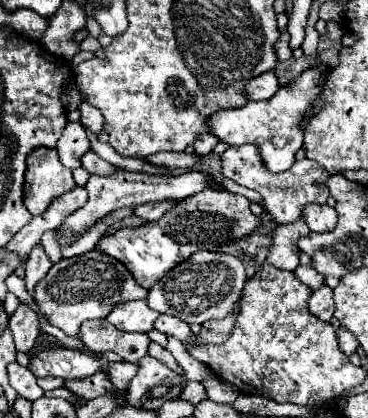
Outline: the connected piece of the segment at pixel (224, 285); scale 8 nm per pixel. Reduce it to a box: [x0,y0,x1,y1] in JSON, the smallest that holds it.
[147,250,245,324]

